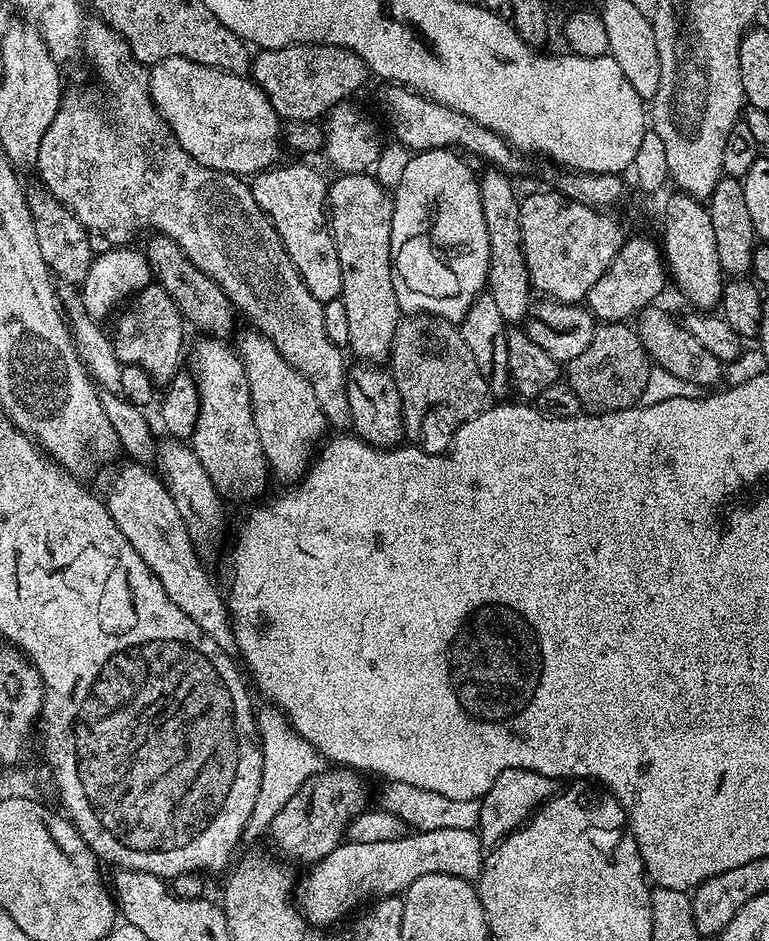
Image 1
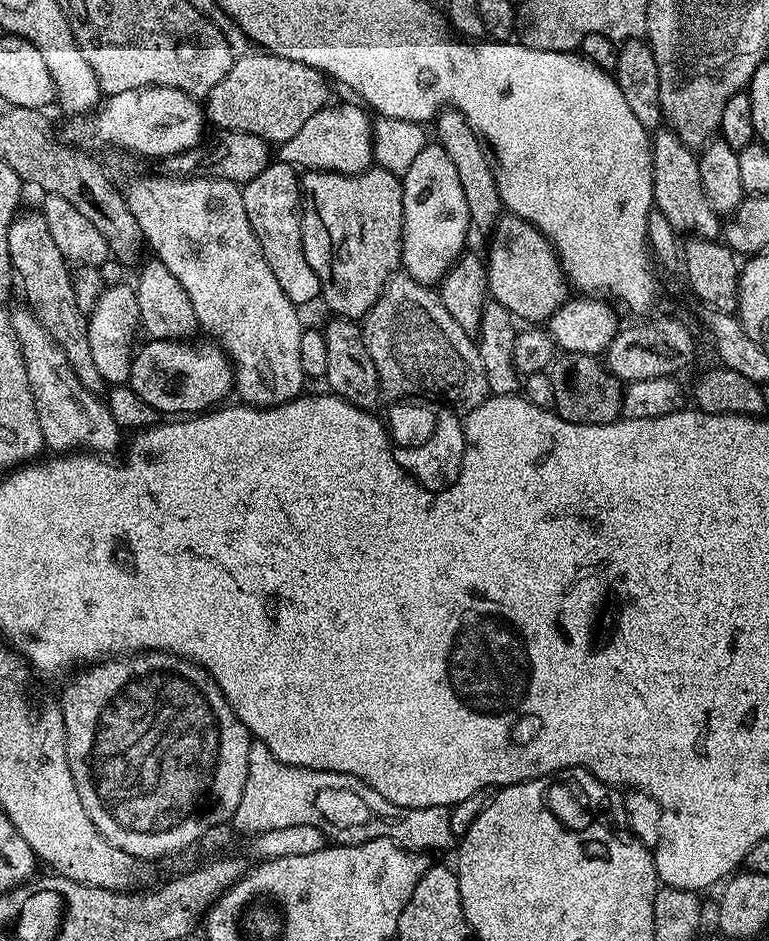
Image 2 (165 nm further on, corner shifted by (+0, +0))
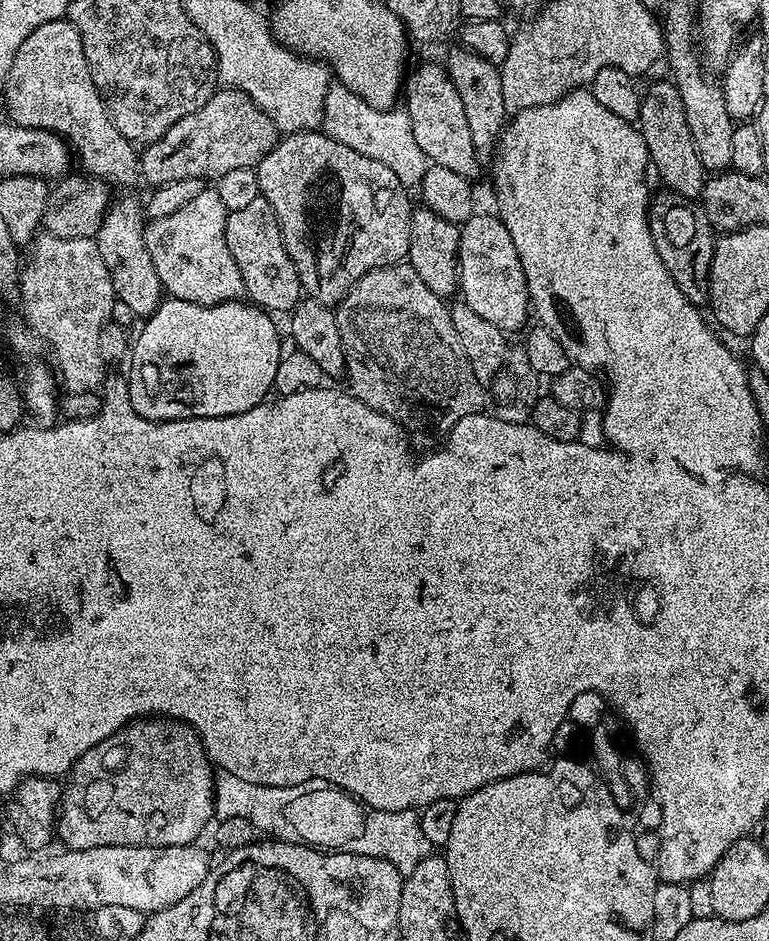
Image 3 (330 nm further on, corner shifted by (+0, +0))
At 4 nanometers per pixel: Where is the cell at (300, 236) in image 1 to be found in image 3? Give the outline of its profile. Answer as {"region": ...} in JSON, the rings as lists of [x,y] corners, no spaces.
{"region":[[[259,195],[240,210],[229,212],[226,246],[230,246],[230,254],[234,254],[234,262],[238,262],[247,299],[272,314],[291,313],[302,296],[300,269],[294,266],[290,258],[285,229],[280,227],[270,202]]]}

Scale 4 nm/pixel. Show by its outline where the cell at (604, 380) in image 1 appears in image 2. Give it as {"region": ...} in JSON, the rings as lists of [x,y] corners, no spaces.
{"region":[[[577,352],[561,355],[553,359],[550,375],[553,382],[552,408],[566,422],[609,424],[612,420],[621,419],[624,388],[597,357]]]}

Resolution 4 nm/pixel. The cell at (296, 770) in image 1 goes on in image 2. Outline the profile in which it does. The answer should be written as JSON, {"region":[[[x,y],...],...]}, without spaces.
{"region":[[[256,742],[253,743],[248,755],[248,777],[246,786],[242,790],[242,802],[238,802],[238,810],[233,814],[231,823],[237,833],[248,832],[247,834],[282,830],[286,826],[314,826],[323,830],[325,837],[336,844],[393,840],[395,844],[400,844],[410,852],[428,854],[438,851],[439,848],[453,847],[454,833],[450,826],[451,817],[451,811],[442,806],[426,806],[425,808],[394,806],[394,802],[386,802],[386,798],[382,798],[378,790],[374,790],[369,784],[350,774],[323,772],[313,768],[295,768],[293,764],[283,764],[268,753],[265,744]]]}

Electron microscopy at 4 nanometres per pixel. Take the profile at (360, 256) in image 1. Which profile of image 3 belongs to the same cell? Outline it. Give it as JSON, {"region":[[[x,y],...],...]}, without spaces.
{"region":[[[323,130],[289,132],[277,139],[270,154],[266,154],[266,158],[256,165],[255,172],[259,195],[270,202],[280,227],[285,230],[304,228],[297,234],[296,240],[287,241],[290,258],[300,269],[301,289],[308,290],[311,284],[321,280],[330,295],[343,298],[367,272],[388,264],[399,264],[407,257],[414,204],[408,201],[409,189],[398,182],[394,170],[382,166],[382,162],[374,162],[374,158],[366,158],[366,154],[350,150],[350,146],[342,146],[342,142],[330,138]]]}

